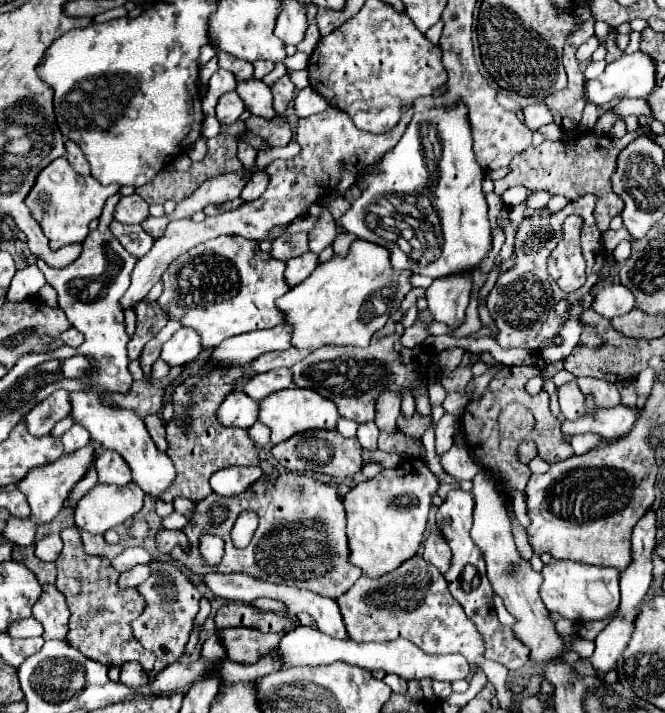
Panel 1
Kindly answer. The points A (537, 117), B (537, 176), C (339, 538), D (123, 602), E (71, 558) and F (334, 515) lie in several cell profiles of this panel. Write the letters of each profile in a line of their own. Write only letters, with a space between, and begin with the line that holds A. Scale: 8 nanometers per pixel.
A
B
C F
D E

